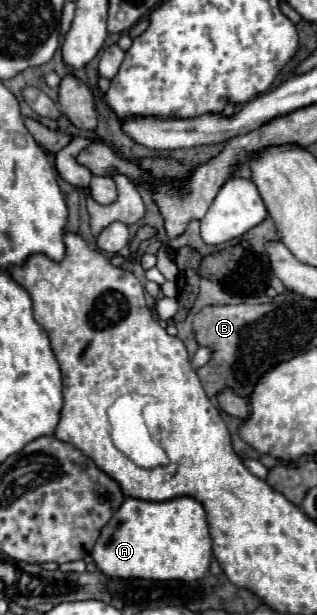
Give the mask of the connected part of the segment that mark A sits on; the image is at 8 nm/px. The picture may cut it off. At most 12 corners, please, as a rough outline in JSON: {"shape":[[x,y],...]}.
{"shape":[[193,497],[125,499],[91,557],[113,579],[203,579]]}

